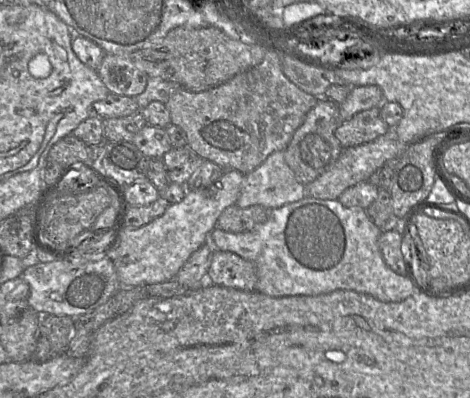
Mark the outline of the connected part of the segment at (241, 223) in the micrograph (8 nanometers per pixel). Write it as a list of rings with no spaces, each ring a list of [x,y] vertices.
[[[232,205],[220,214],[217,227],[227,232],[247,232],[263,224],[268,216],[269,209],[260,205],[252,205],[246,208]]]

